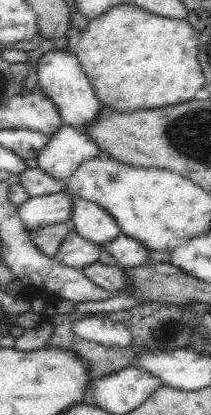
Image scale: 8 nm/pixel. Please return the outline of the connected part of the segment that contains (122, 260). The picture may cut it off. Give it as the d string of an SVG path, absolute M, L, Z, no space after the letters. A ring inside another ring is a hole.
M123 234L100 247L101 252L108 253L116 259L116 265L120 268L139 267L149 263L149 249L136 239L128 238Z

